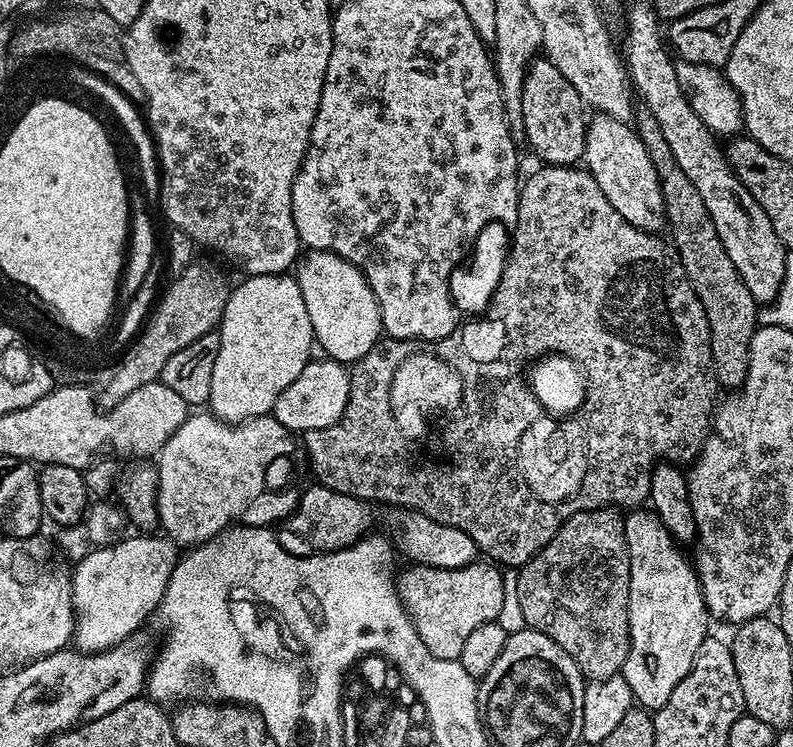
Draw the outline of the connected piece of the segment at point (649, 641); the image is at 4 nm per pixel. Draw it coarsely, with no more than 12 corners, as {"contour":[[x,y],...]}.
{"contour":[[656,513],[623,521],[630,646],[622,674],[655,710],[690,674],[710,617]]}

